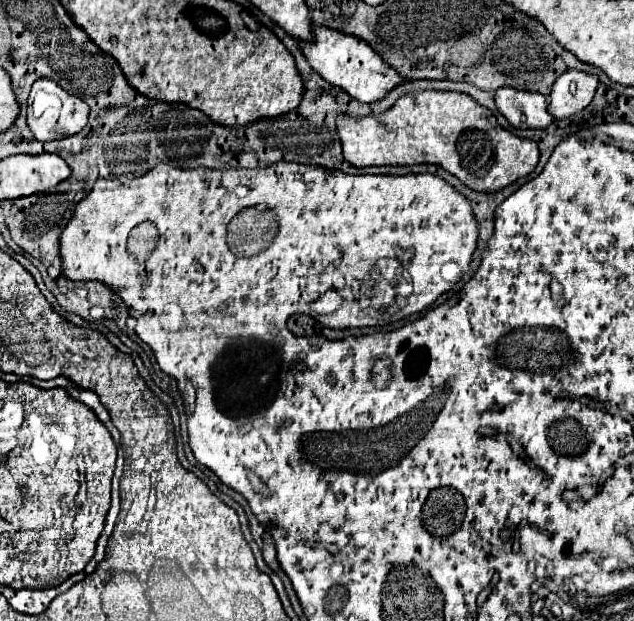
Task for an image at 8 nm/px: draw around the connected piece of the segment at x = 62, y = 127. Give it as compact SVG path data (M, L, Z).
M39 78L29 94L29 108L27 108L27 124L37 140L49 142L49 140L61 140L67 136L73 136L81 132L87 126L89 106L75 94L69 94L63 90L57 82Z

